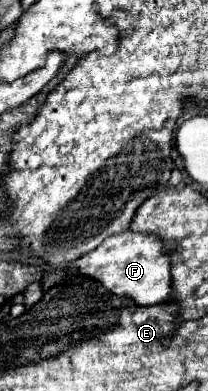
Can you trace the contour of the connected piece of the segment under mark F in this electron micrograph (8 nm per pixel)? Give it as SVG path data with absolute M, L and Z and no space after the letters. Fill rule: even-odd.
M126 229L124 233L104 239L102 245L98 245L94 251L72 261L66 273L80 271L86 277L100 281L110 293L132 297L136 305L156 305L172 295L170 267L172 267L172 253L168 253L168 247L160 237L156 237L154 233L138 233Z

